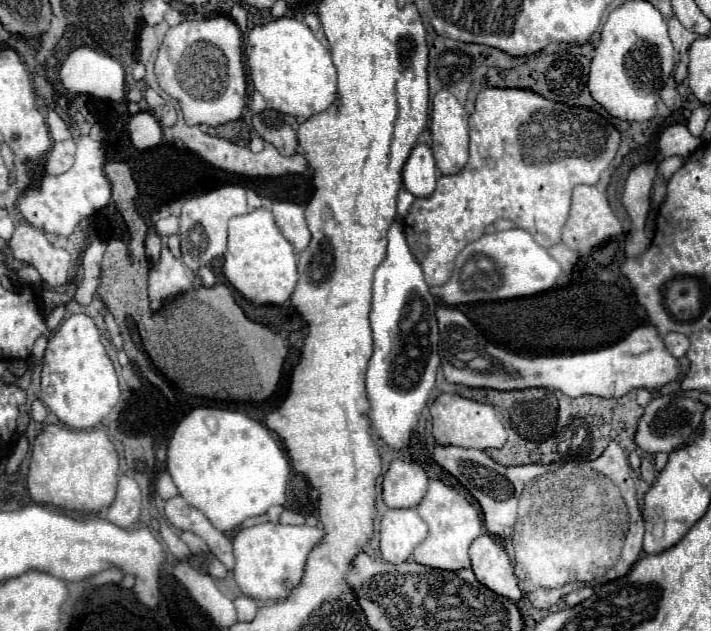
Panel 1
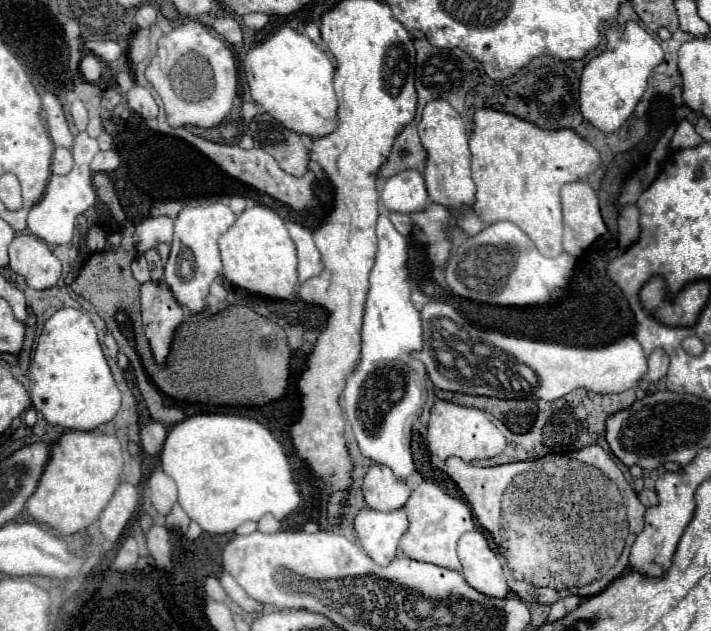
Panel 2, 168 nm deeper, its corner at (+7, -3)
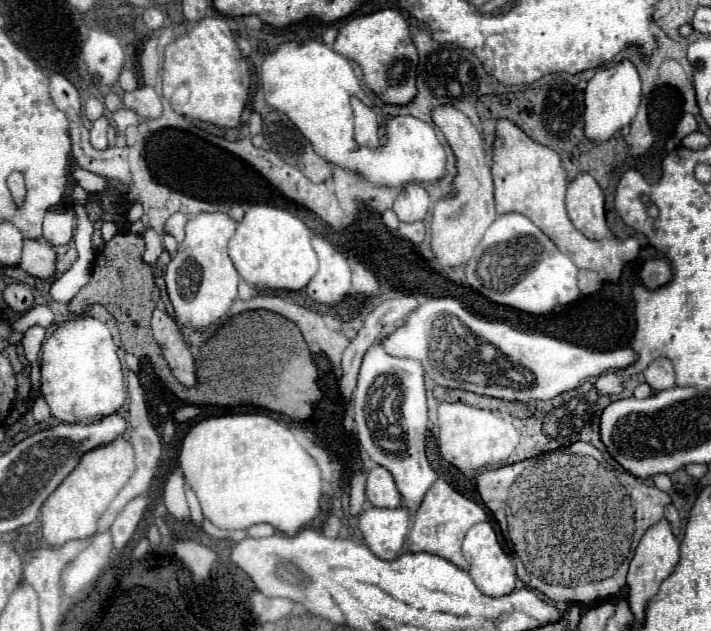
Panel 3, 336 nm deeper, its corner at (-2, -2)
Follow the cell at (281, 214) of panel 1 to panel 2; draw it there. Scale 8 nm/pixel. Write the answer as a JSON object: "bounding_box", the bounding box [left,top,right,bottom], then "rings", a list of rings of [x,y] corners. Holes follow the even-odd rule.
{"bounding_box":[288,222,324,284],"rings":[[[288,222],[288,232],[296,244],[298,250],[298,274],[300,274],[300,284],[304,284],[308,278],[320,274],[324,270],[322,264],[322,256],[314,244],[312,232],[306,230],[304,226],[296,224],[296,222]]]}

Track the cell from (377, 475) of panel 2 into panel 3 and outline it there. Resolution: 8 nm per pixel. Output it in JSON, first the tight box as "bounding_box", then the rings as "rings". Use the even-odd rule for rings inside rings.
{"bounding_box":[367,467,401,507],"rings":[[[375,467],[367,475],[367,499],[373,507],[401,507],[401,493],[397,491],[393,475],[385,467]]]}

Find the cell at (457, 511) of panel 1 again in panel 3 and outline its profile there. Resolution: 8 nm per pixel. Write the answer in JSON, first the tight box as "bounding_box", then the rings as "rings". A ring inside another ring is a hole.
{"bounding_box":[407,479,488,569],"rings":[[[437,479],[431,489],[425,493],[415,517],[413,517],[413,527],[409,531],[407,537],[407,547],[413,553],[419,551],[427,551],[433,553],[437,557],[443,557],[447,561],[451,561],[453,565],[461,567],[461,569],[469,569],[469,563],[465,561],[463,553],[461,553],[461,543],[465,533],[469,531],[469,527],[473,527],[475,523],[487,521],[488,516],[484,508],[476,501],[463,497],[461,493],[457,493],[451,485],[447,485],[443,479]]]}

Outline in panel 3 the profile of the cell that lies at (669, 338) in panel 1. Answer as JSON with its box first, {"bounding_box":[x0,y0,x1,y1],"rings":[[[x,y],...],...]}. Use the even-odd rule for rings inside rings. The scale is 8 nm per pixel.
{"bounding_box":[645,357,675,391],"rings":[[[667,357],[655,359],[647,369],[645,369],[645,381],[651,385],[653,391],[663,391],[669,387],[675,387],[675,369],[673,363]]]}

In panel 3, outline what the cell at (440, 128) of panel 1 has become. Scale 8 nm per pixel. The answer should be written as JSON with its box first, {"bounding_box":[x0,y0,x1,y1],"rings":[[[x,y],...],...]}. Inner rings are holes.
{"bounding_box":[431,105,497,267],"rings":[[[441,105],[431,113],[433,123],[445,135],[457,165],[457,175],[453,179],[453,191],[433,205],[433,221],[431,221],[431,249],[441,265],[455,267],[465,265],[467,259],[473,257],[475,245],[481,241],[483,233],[489,229],[491,221],[497,217],[493,203],[493,181],[491,171],[485,159],[483,143],[479,131],[473,127],[467,115],[457,111],[455,107]]]}

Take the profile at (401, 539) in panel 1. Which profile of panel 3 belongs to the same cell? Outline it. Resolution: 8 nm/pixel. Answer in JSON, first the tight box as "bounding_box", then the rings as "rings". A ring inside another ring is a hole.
{"bounding_box":[359,507,409,561],"rings":[[[371,507],[359,515],[359,529],[367,547],[385,561],[399,555],[409,533],[409,511],[405,507],[379,509]]]}

